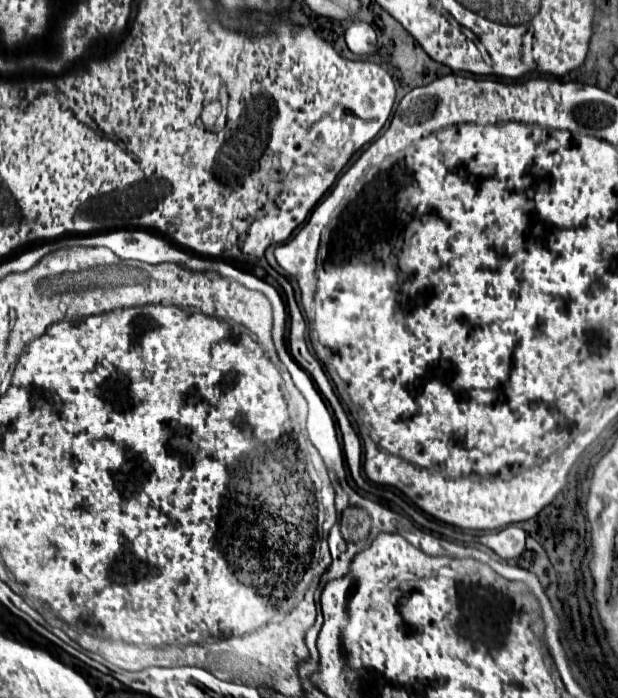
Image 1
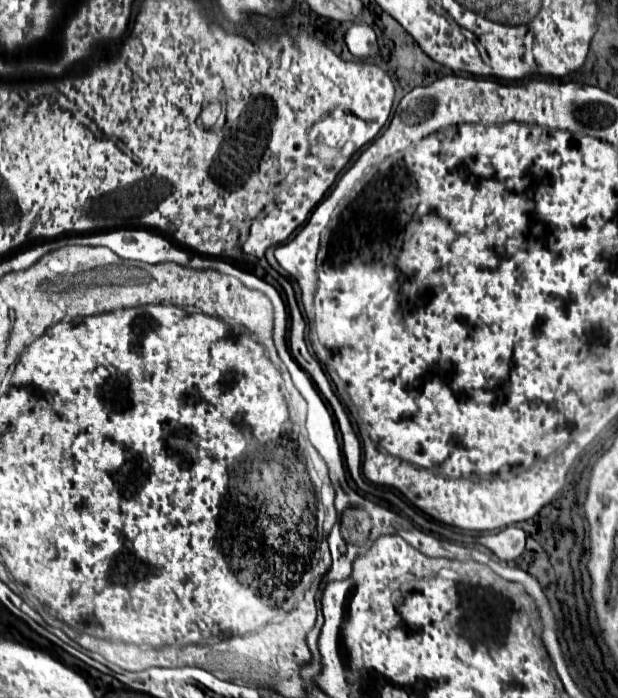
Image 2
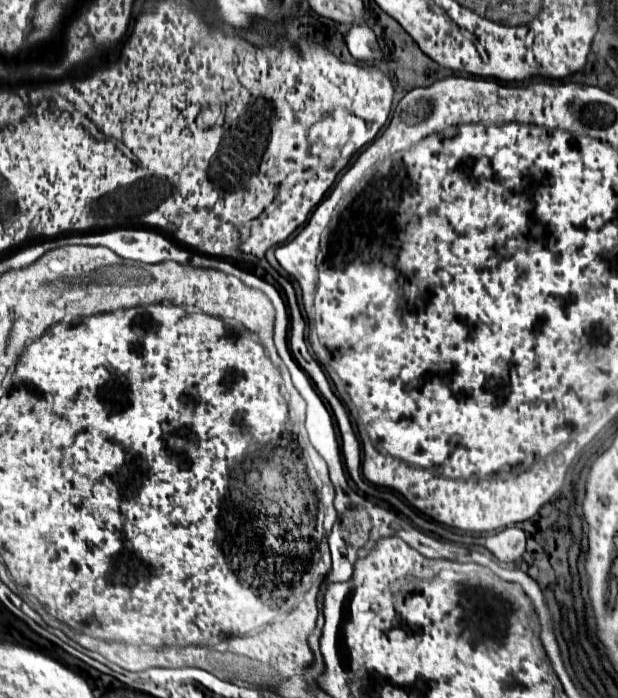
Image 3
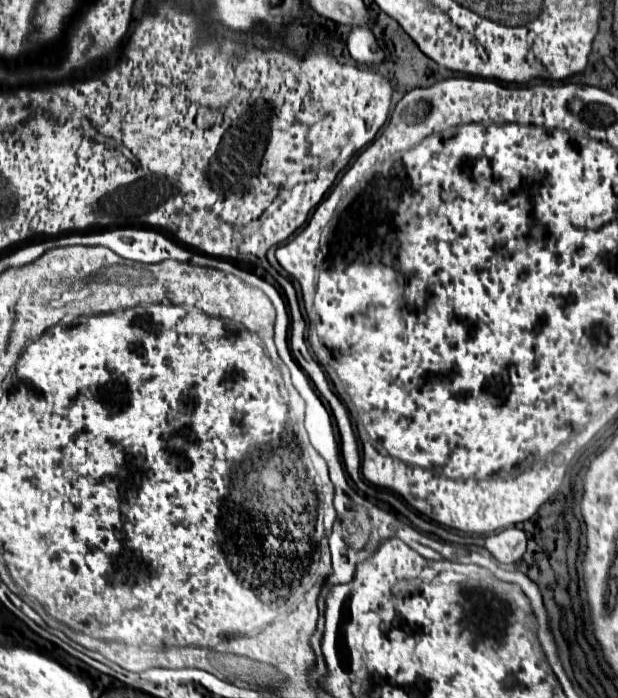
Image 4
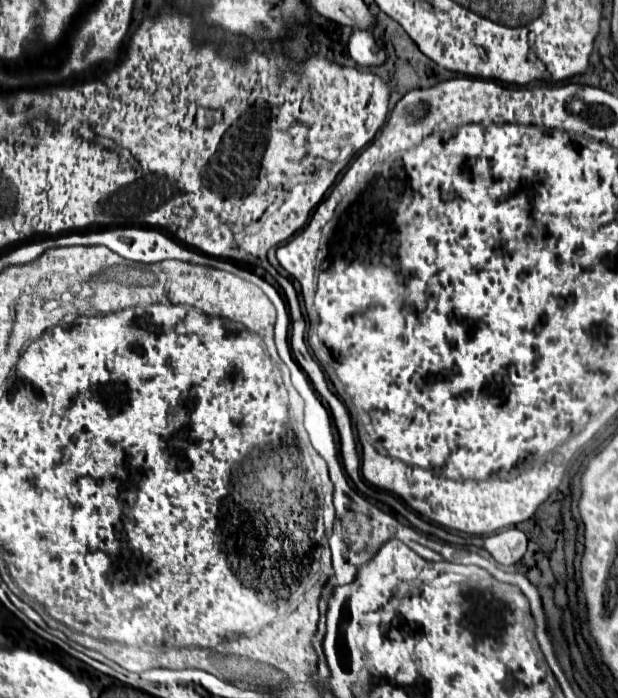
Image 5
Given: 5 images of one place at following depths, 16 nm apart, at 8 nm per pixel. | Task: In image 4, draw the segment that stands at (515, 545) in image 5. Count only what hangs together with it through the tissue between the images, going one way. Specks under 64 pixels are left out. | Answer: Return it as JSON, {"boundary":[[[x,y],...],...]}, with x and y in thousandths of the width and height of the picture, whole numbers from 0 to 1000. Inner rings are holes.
{"boundary":[[[819,756],[806,765],[757,771],[757,779],[780,779],[809,808],[832,808],[851,791],[851,765],[841,756]]]}

